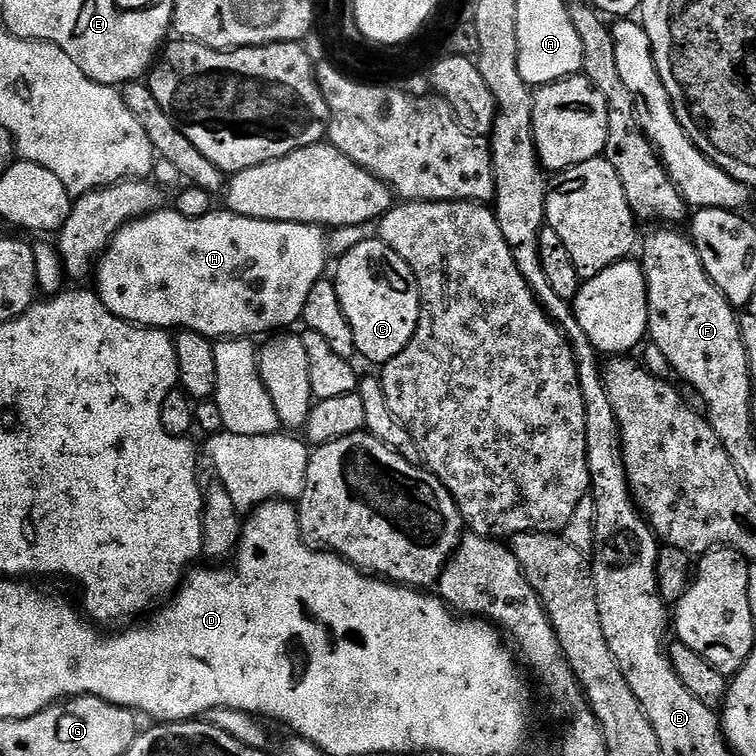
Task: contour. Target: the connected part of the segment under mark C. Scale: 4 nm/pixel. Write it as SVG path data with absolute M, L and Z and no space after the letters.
M369 238L345 256L339 257L334 275L334 283L338 290L338 302L342 302L342 310L346 314L346 322L350 322L350 330L354 330L354 342L357 353L368 360L373 360L376 366L383 366L390 358L402 354L402 350L414 338L416 323L420 317L420 287L406 262L390 250L378 238Z

